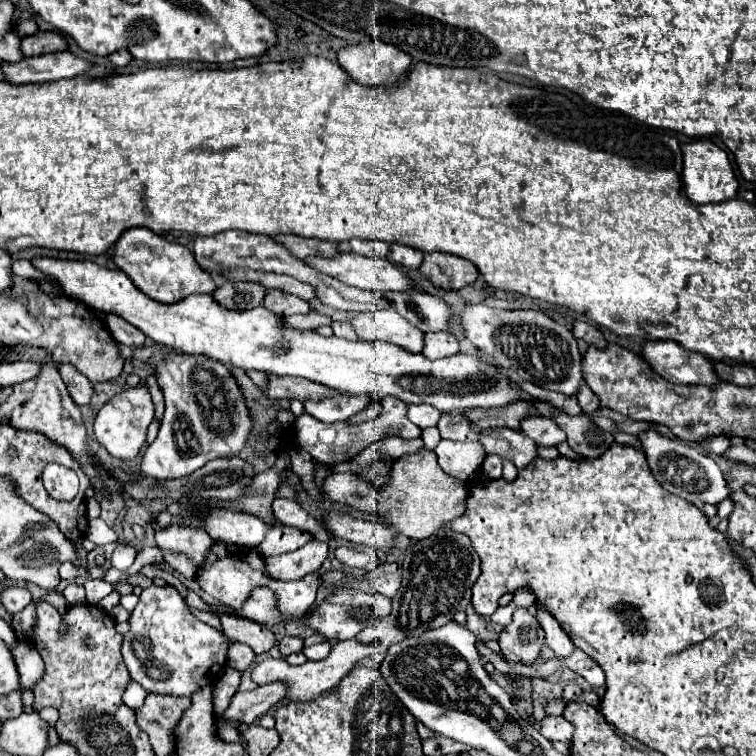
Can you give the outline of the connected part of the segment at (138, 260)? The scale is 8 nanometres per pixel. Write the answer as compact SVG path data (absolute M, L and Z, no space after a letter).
M134 227L122 233L114 245L114 263L132 279L132 283L158 303L178 303L194 293L212 293L216 283L194 259L194 253L180 243L170 243L146 227Z

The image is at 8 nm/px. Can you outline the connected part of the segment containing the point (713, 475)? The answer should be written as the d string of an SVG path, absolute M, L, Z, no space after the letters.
M656 429L642 431L636 437L640 441L642 451L646 453L646 461L650 465L654 479L672 495L678 495L696 507L704 507L706 503L718 505L720 501L724 501L728 497L728 487L722 477L722 469L698 445L690 445L686 441L666 437L662 433L658 433Z

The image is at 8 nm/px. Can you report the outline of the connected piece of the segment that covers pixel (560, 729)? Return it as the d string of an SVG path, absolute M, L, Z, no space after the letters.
M550 715L540 721L540 733L548 741L570 741L572 733L574 733L574 725L570 721L566 721L562 715L560 717Z

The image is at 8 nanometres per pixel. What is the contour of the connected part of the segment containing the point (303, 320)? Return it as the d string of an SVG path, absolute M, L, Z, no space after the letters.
M308 311L306 315L292 315L284 319L286 325L296 327L296 329L316 329L320 325L332 325L332 317L316 313L316 311Z

